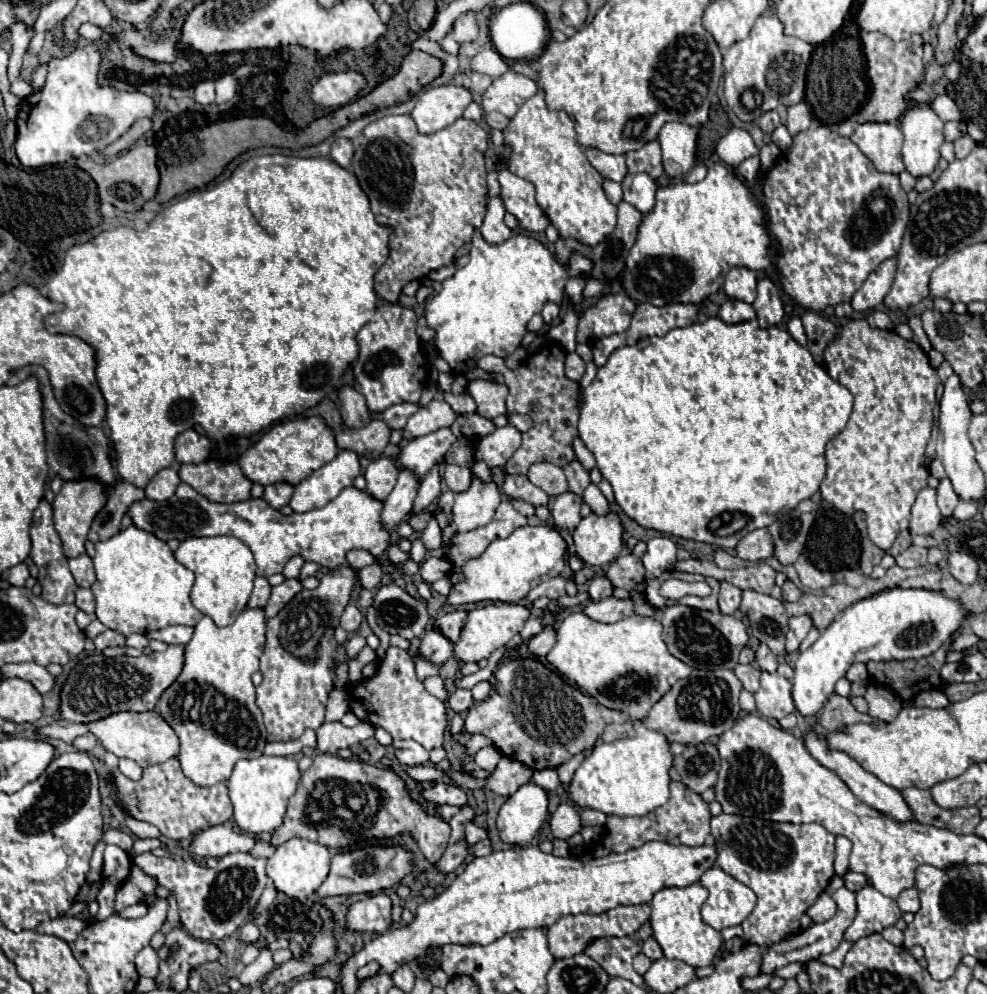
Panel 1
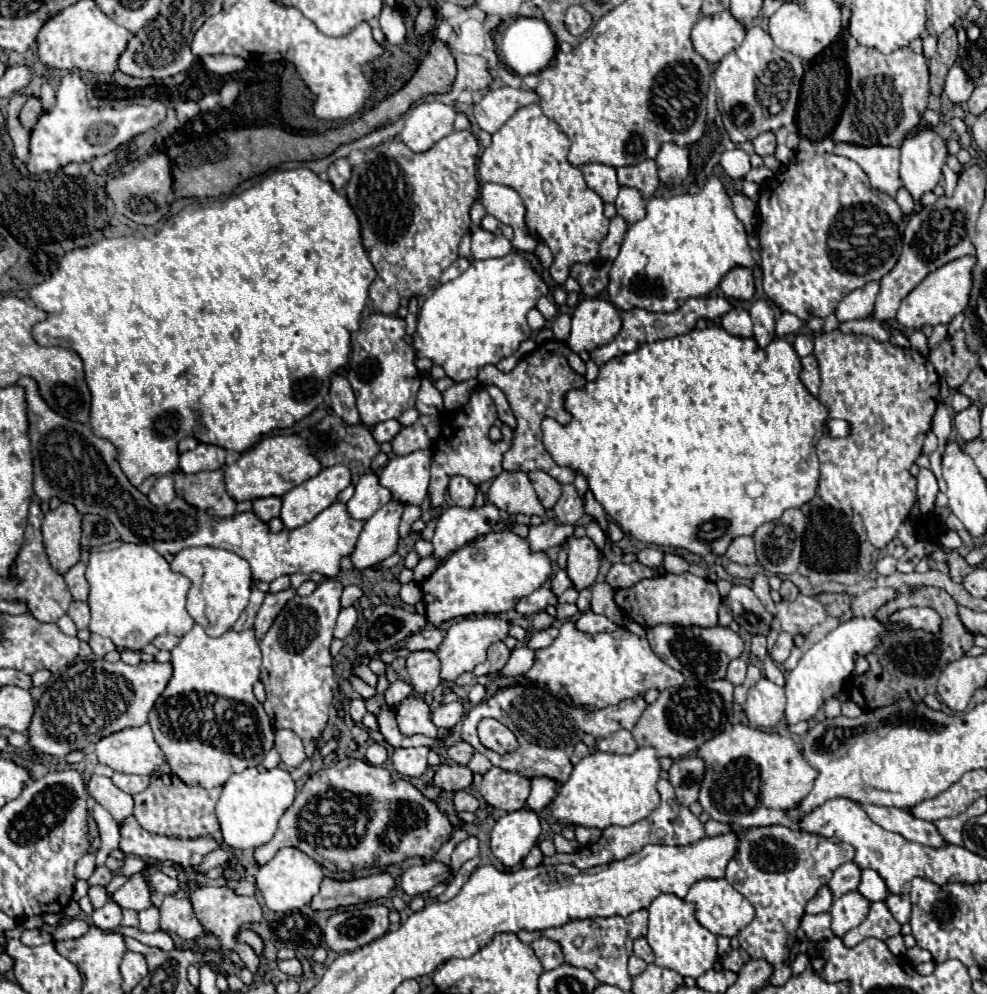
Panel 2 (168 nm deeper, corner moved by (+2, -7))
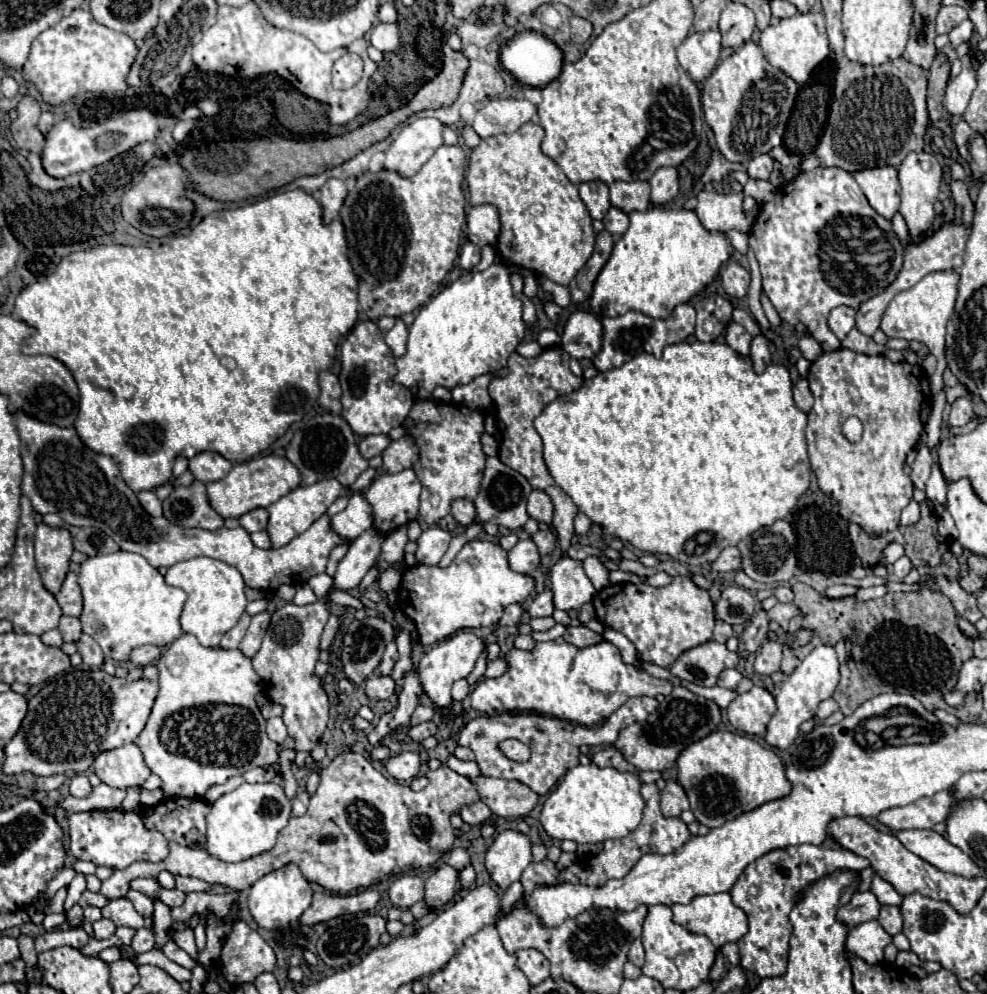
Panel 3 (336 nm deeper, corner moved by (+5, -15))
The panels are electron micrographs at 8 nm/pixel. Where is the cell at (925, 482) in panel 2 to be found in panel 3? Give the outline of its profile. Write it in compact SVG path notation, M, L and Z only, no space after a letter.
M922 447L918 451L918 457L916 457L914 465L912 465L912 475L910 475L914 487L920 489L920 491L924 491L924 487L926 487L926 481L930 477L930 465L932 465L932 461L934 461L934 457L928 451L928 447Z

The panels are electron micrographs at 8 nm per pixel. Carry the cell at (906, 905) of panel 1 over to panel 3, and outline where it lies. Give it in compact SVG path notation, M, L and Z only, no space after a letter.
M882 907L880 909L880 917L878 917L880 925L890 933L890 935L896 935L902 931L902 913L900 913L900 907Z

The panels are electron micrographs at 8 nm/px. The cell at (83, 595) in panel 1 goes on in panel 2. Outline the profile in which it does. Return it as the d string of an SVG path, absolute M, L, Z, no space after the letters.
M73 601L73 603L69 605L67 615L75 621L75 625L77 625L79 629L87 629L87 625L89 625L89 605L87 605L87 603Z

